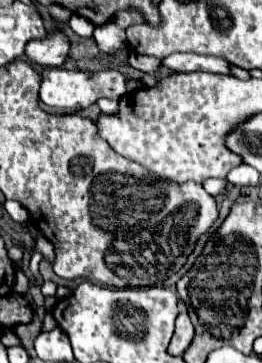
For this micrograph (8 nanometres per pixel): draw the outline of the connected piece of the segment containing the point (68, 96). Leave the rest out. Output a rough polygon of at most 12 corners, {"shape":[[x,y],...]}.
{"shape":[[117,70],[41,72],[45,106],[87,108],[129,90]]}

